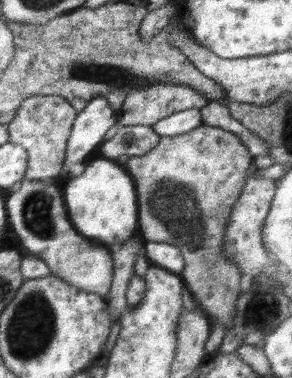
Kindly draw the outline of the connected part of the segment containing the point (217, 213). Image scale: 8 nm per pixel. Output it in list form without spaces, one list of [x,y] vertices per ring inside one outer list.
[[[203,123],[181,135],[160,136],[159,143],[152,150],[140,156],[130,157],[124,165],[134,181],[137,194],[138,229],[141,239],[144,243],[167,242],[179,249],[184,257],[184,268],[179,273],[182,282],[190,290],[197,306],[209,317],[211,324],[221,323],[226,332],[232,327],[237,300],[243,294],[245,280],[238,265],[224,257],[222,241],[230,209],[243,191],[246,171],[253,159],[235,134]]]

